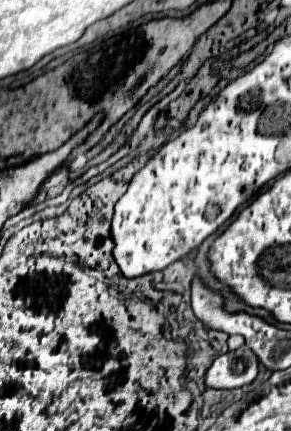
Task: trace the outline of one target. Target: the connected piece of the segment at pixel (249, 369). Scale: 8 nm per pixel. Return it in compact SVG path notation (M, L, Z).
M245 350L239 356L227 352L211 364L211 368L207 370L205 384L209 388L241 388L255 380L257 370L259 360L253 352Z

